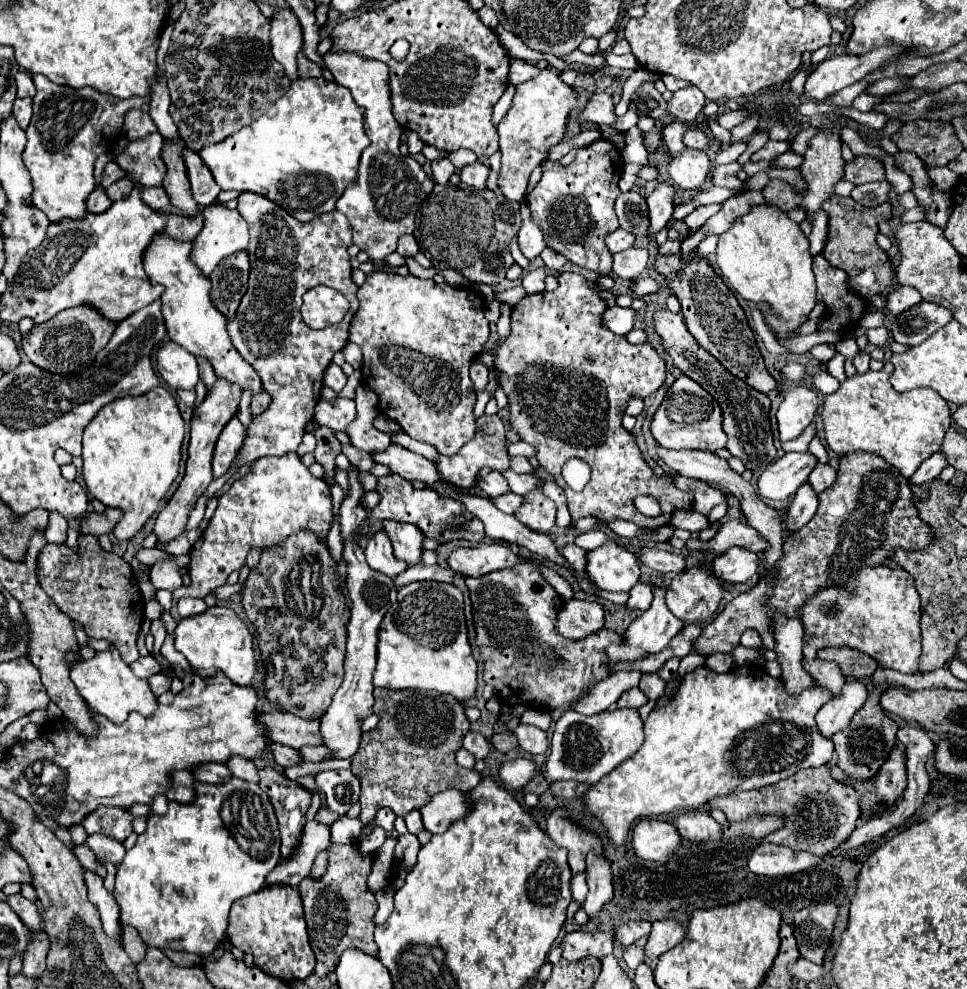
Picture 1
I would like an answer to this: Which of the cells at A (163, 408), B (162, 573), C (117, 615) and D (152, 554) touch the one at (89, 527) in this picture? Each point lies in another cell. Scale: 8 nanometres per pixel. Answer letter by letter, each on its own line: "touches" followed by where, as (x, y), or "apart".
A: touches (119, 517)
B: apart
C: touches (91, 534)
D: apart

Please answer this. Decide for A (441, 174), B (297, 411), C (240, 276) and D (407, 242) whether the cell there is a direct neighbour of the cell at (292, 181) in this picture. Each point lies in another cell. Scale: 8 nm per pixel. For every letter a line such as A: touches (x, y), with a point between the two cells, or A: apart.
A: apart
B: touches (284, 207)
C: apart
D: apart

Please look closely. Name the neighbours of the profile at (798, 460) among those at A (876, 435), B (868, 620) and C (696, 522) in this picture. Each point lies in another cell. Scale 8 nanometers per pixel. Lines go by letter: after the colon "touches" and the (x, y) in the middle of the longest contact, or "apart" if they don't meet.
A: apart
B: apart
C: apart

